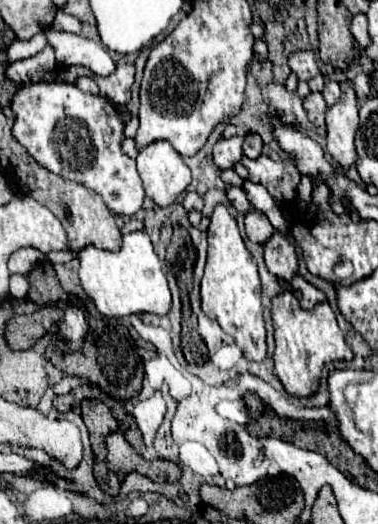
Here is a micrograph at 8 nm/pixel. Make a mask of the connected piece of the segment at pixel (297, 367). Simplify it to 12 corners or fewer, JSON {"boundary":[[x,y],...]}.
{"boundary":[[272,299],[274,375],[316,393],[326,363],[352,359],[328,303]]}

